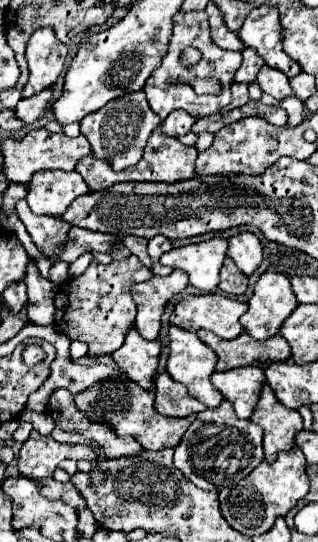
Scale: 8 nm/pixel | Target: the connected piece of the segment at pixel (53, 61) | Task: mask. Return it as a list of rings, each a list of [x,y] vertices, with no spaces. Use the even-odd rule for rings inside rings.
[[[42,27],[32,33],[26,45],[26,61],[28,61],[28,83],[22,89],[22,97],[32,97],[52,83],[56,83],[58,75],[64,69],[64,61],[68,55],[68,47],[58,41],[54,29]]]

